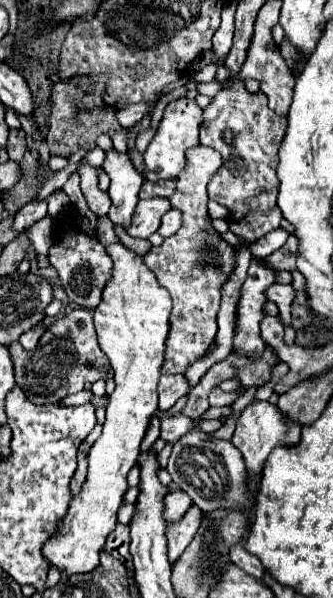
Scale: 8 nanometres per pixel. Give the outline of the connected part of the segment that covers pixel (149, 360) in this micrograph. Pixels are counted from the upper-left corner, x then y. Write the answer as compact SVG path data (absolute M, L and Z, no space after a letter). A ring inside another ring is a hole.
M121 242L105 250L113 260L113 268L103 290L103 300L95 308L95 328L99 348L105 352L115 372L115 392L109 396L105 408L107 420L103 432L87 454L87 480L81 492L73 496L63 526L43 544L43 556L67 576L87 574L99 566L99 552L117 524L117 510L129 488L127 474L139 456L139 442L143 440L147 422L159 410L157 382L165 362L165 340L169 334L171 294L133 250L127 250Z

